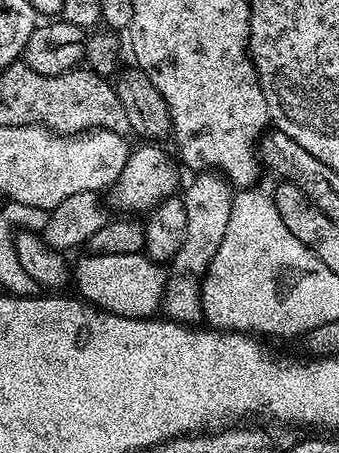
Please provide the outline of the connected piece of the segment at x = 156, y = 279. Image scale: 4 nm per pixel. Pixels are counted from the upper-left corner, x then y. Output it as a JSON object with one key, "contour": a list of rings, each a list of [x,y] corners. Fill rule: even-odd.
{"contour":[[[144,253],[127,256],[90,254],[81,259],[71,271],[71,279],[77,283],[76,294],[103,311],[110,311],[132,319],[147,319],[158,314],[165,298],[167,271],[160,263],[154,263]]]}

